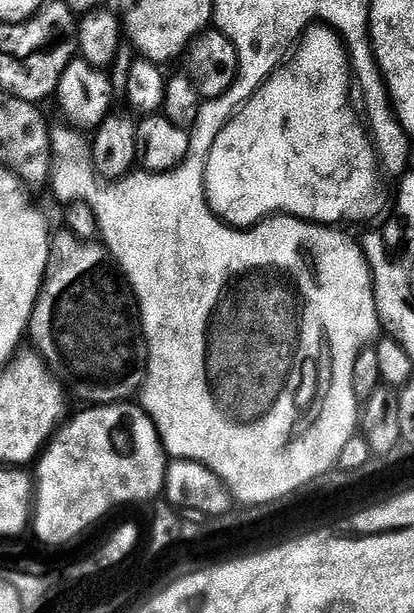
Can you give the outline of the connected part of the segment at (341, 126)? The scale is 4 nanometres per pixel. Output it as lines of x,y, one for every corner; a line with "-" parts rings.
324,22
306,28
288,59
233,113
211,146
205,167
205,199
223,223
247,229
274,214
284,214
341,226
344,220
365,220
376,214
379,157
366,125
363,120
361,125
349,101
349,76
351,80
349,49
337,29

